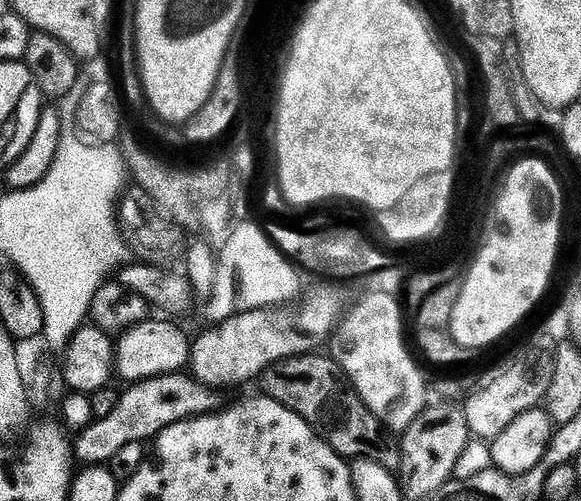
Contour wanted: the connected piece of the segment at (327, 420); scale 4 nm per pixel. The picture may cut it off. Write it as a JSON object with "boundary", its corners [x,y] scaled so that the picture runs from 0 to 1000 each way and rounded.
{"boundary":[[[525,707],[503,711],[466,727],[451,749],[453,788],[485,802],[492,818],[506,818],[540,860],[570,890],[580,906],[604,922],[608,918],[647,918],[670,938],[688,932],[688,898],[680,884],[654,878],[654,836],[623,802],[583,727],[570,709]]]}

